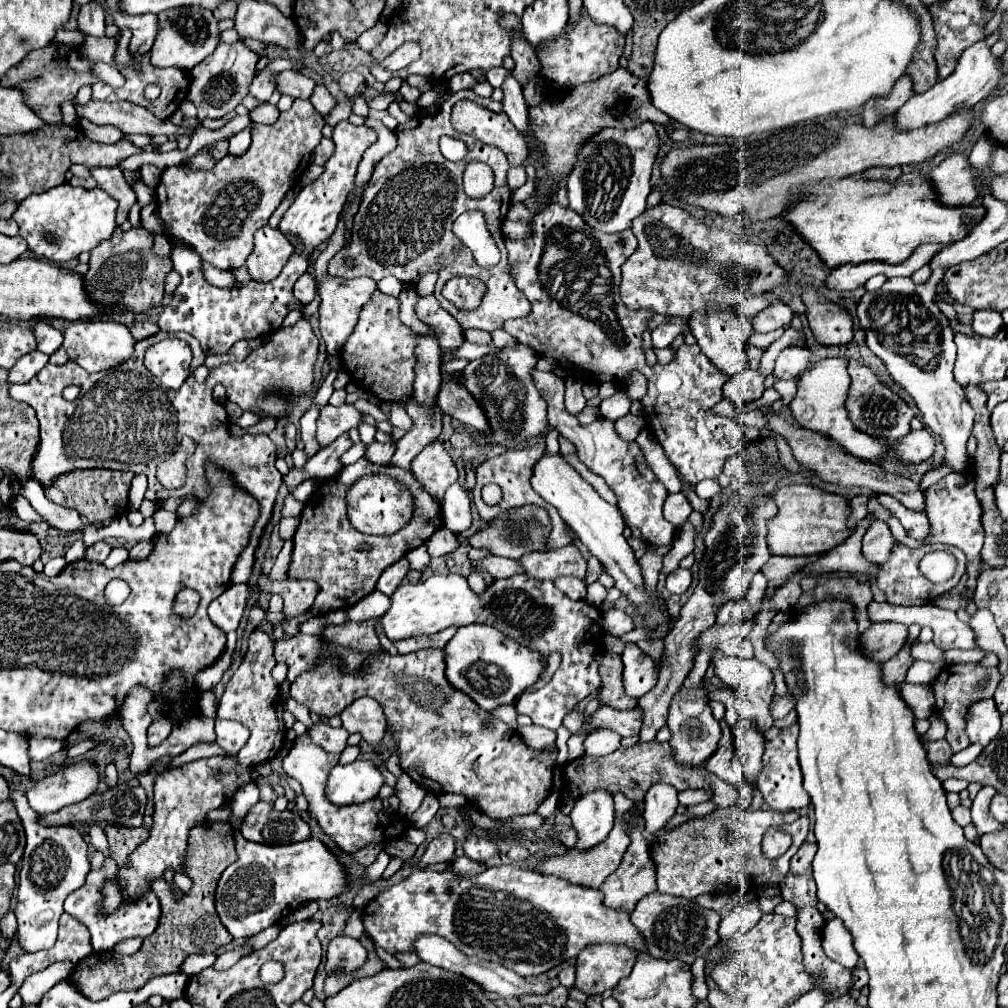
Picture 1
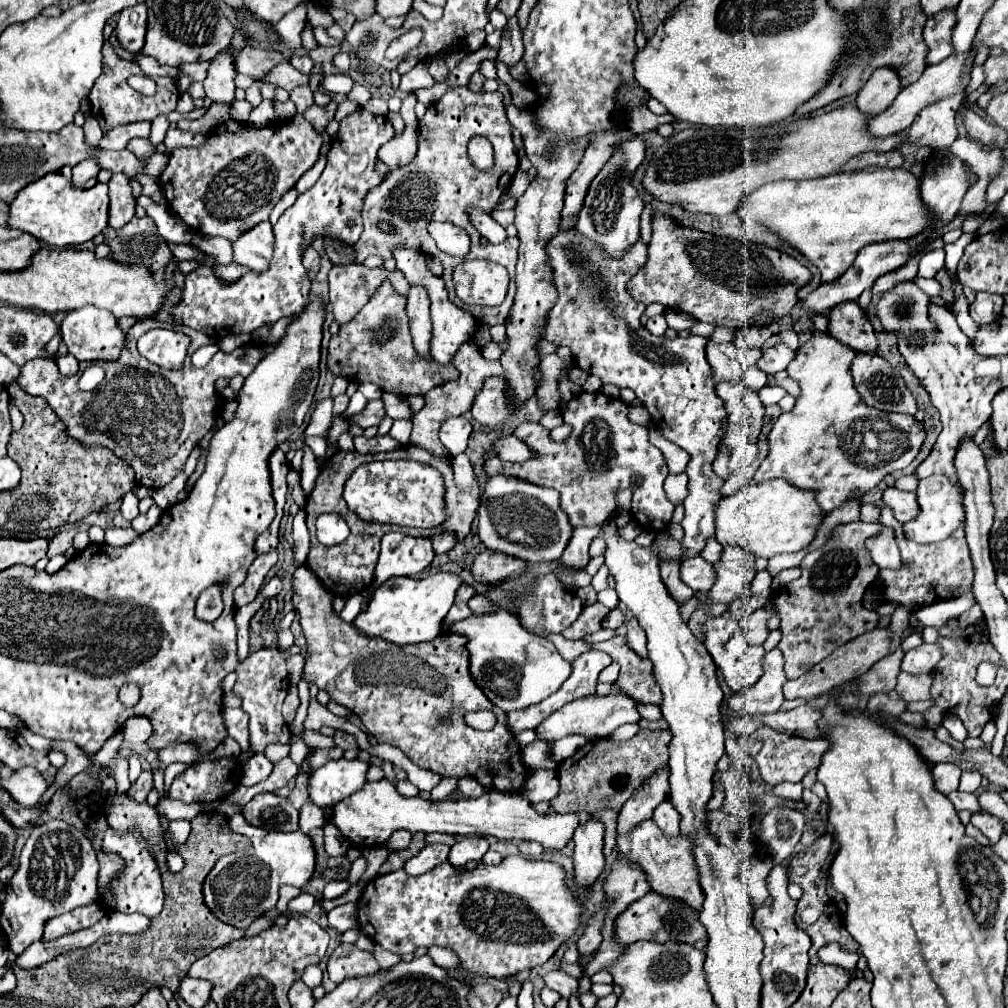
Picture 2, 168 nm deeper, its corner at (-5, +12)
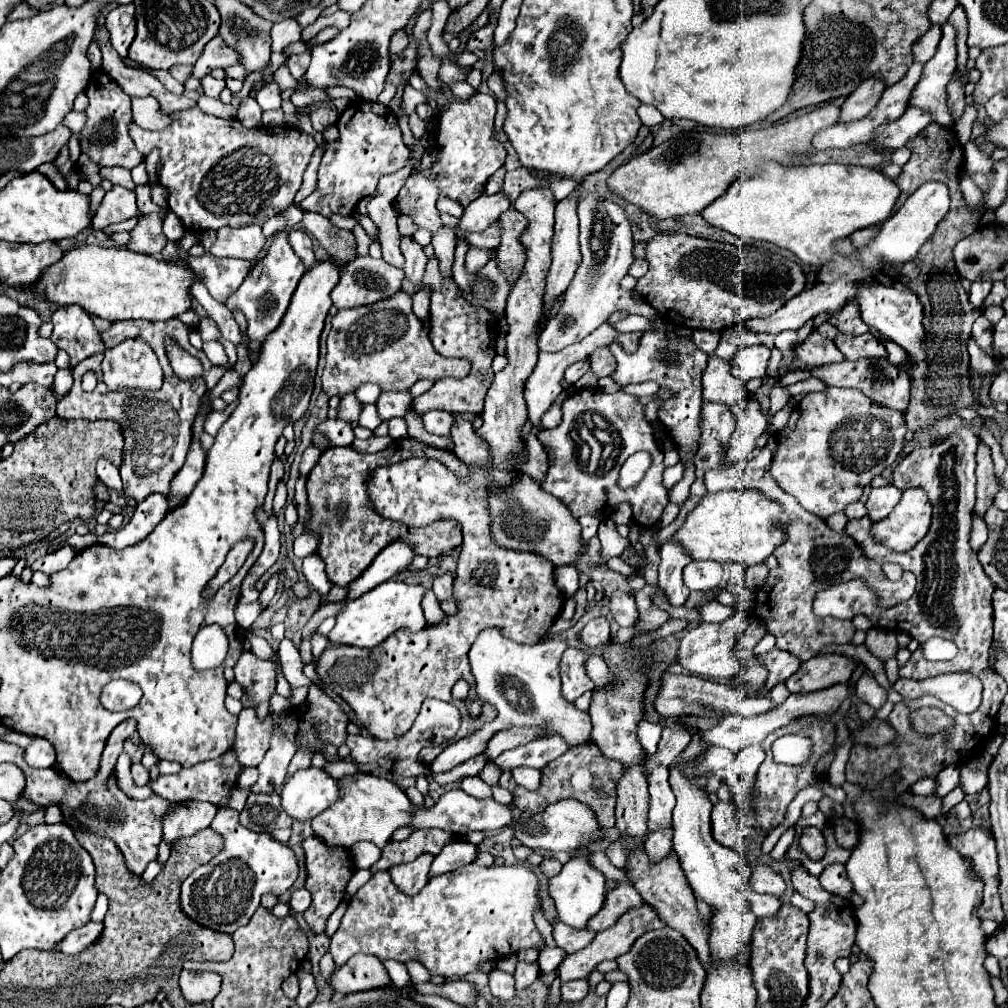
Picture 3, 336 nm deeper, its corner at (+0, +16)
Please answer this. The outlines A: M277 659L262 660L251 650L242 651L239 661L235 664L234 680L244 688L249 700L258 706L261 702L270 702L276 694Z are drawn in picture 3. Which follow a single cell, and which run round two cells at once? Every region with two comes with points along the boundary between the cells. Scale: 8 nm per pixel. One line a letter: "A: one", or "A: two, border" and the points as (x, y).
A: one

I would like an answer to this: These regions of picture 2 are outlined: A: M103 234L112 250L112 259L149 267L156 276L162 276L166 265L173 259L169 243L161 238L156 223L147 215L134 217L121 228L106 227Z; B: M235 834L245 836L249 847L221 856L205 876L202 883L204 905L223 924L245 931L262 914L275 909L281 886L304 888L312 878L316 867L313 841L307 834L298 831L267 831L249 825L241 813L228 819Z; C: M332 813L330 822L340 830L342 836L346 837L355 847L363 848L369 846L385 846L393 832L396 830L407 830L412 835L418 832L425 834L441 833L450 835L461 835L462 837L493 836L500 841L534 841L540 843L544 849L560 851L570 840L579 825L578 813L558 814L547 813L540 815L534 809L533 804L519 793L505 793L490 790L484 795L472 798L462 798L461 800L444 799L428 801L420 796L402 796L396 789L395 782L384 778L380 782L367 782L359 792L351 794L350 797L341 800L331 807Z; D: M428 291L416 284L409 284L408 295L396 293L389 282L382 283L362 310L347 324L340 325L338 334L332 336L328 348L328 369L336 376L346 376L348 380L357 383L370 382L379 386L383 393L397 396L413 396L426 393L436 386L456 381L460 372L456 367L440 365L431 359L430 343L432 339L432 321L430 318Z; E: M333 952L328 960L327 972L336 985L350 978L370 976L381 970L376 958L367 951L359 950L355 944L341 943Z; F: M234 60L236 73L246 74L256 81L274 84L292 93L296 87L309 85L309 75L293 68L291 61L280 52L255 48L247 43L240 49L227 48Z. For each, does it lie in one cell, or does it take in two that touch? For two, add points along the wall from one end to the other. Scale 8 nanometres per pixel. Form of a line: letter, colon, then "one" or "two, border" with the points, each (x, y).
A: one
B: one
C: one
D: two, border (407, 297), (405, 312), (413, 346), (421, 356), (429, 358)
E: one
F: two, border (285, 59), (276, 63), (262, 77), (255, 79)

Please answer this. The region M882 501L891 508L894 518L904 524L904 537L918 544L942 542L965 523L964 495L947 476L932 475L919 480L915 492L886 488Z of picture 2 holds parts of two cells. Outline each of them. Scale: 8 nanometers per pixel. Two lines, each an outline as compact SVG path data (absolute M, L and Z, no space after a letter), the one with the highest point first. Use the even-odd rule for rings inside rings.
M932 475L919 480L915 490L920 512L917 516L903 523L904 537L918 544L931 544L942 542L960 526L964 526L964 495L957 485L952 483L947 476Z
M886 488L882 494L882 501L891 508L894 518L898 522L906 523L920 512L915 492Z

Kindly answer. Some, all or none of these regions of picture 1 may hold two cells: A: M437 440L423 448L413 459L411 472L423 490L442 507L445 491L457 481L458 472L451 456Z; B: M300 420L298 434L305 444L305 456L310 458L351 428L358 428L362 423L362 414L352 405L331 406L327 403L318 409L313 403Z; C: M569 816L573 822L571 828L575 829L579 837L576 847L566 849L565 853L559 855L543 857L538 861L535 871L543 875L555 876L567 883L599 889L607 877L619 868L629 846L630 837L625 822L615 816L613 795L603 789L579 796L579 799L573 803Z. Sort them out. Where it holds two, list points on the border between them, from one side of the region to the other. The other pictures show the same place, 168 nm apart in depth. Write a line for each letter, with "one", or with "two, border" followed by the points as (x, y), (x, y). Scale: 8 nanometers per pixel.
A: one
B: two, border (320, 409), (315, 420), (315, 438), (320, 447)
C: two, border (616, 817), (613, 826), (604, 839), (584, 850), (579, 850), (575, 847)

